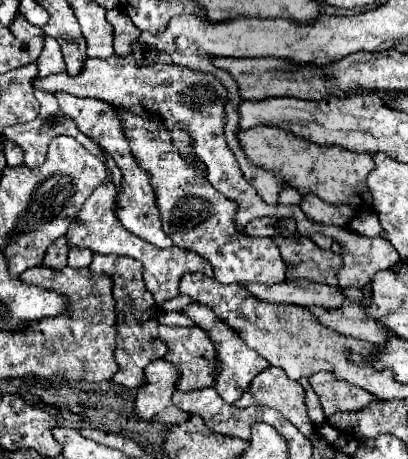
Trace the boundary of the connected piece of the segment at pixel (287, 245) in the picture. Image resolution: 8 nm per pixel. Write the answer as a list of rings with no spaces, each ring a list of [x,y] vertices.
[[[298,234],[276,242],[286,262],[286,278],[328,282],[330,286],[336,286],[336,272],[342,264],[338,254],[322,250],[310,238]]]

